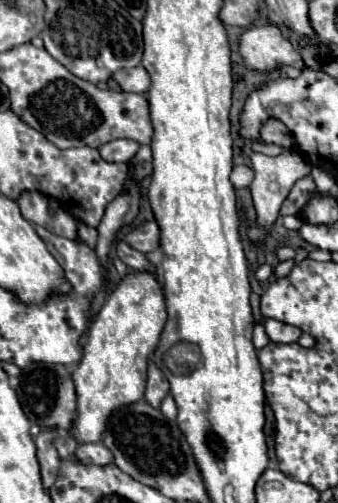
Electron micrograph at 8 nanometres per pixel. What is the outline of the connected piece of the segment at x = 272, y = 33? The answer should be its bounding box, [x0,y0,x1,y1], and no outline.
[239,21,304,71]

